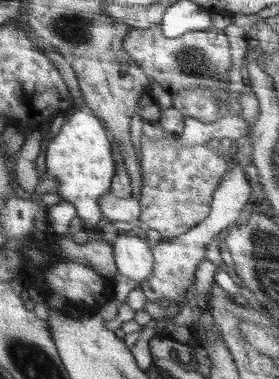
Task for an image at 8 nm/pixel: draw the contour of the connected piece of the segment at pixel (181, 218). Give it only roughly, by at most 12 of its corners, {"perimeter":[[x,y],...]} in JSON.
{"perimeter":[[141,140],[140,221],[171,241],[208,217],[225,151]]}

